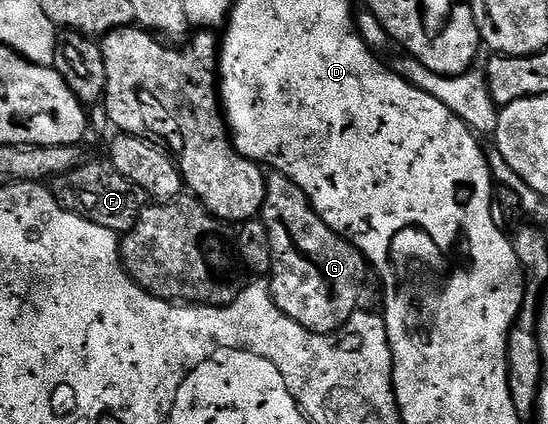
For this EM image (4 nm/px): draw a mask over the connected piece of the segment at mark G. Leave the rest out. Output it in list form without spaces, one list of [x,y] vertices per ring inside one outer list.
[[[270,171],[266,175],[265,201],[261,207],[259,219],[267,226],[267,234],[271,238],[271,254],[273,255],[271,279],[273,281],[268,281],[267,287],[273,293],[275,306],[279,306],[279,310],[283,310],[283,314],[287,314],[287,318],[299,322],[299,326],[303,326],[307,330],[311,330],[312,332],[338,332],[352,318],[354,312],[358,311],[359,290],[363,286],[363,278],[367,275],[367,261],[365,256],[350,240],[345,240],[339,234],[335,234],[335,230],[331,230],[327,226],[327,222],[323,222],[323,218],[319,218],[319,214],[313,209],[311,202],[307,198],[307,194],[303,194],[303,190],[299,190],[299,186],[295,186],[295,182],[291,182],[291,178],[287,178],[281,172]]]

